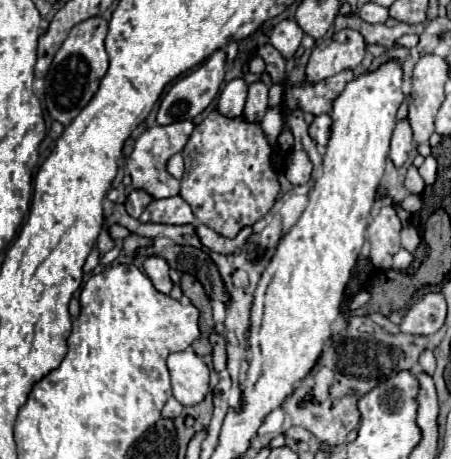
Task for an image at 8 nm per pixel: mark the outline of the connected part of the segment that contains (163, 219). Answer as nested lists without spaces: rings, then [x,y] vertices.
[[[171,196],[163,200],[153,200],[139,218],[141,222],[159,222],[159,224],[193,224],[197,222],[189,204],[181,196]]]

